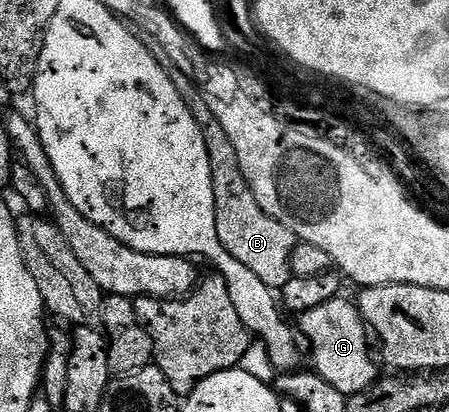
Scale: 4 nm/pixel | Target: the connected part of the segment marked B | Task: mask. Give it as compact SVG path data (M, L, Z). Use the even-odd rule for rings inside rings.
M174 70L172 76L175 89L179 89L179 97L183 97L187 109L191 109L207 145L207 157L211 161L211 185L215 193L213 230L216 242L227 249L240 264L251 269L265 285L280 289L293 278L291 261L299 242L295 233L259 209L259 201L255 201L255 193L251 193L239 169L239 157L235 157L235 145L231 145L231 137L223 133L223 125L219 125L211 109L207 109L207 101L203 101L197 86L182 71Z

